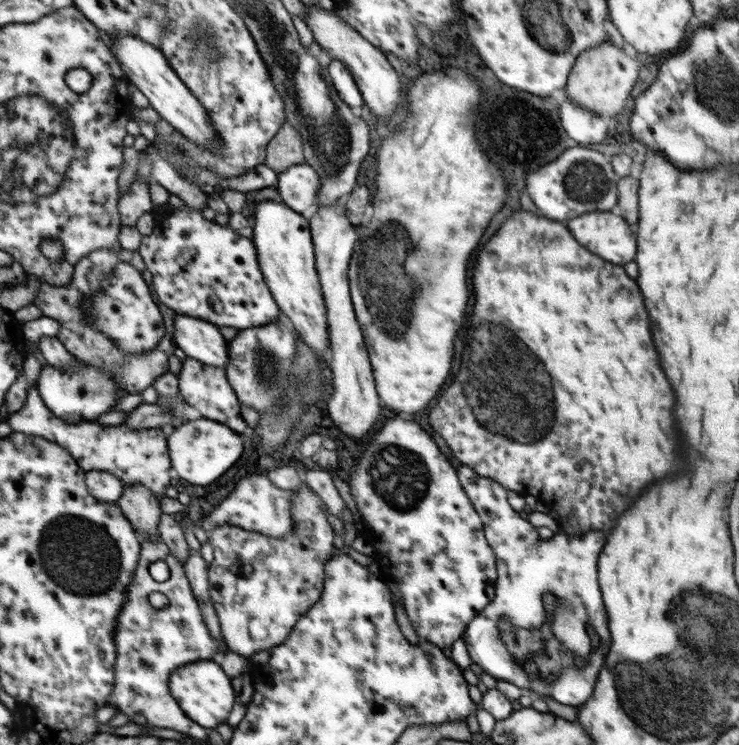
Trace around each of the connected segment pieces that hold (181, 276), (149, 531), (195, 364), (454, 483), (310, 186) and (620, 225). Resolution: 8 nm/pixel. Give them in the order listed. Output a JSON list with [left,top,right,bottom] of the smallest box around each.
[[139,204,282,331],[116,484,161,538],[177,357,248,434],[349,418,496,648],[276,162,319,213],[568,211,637,265]]

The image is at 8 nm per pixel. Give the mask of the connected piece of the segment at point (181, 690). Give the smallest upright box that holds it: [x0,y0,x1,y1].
[169,660,238,729]

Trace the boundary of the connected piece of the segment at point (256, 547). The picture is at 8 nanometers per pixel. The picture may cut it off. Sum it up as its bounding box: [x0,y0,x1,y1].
[207,489,335,659]

